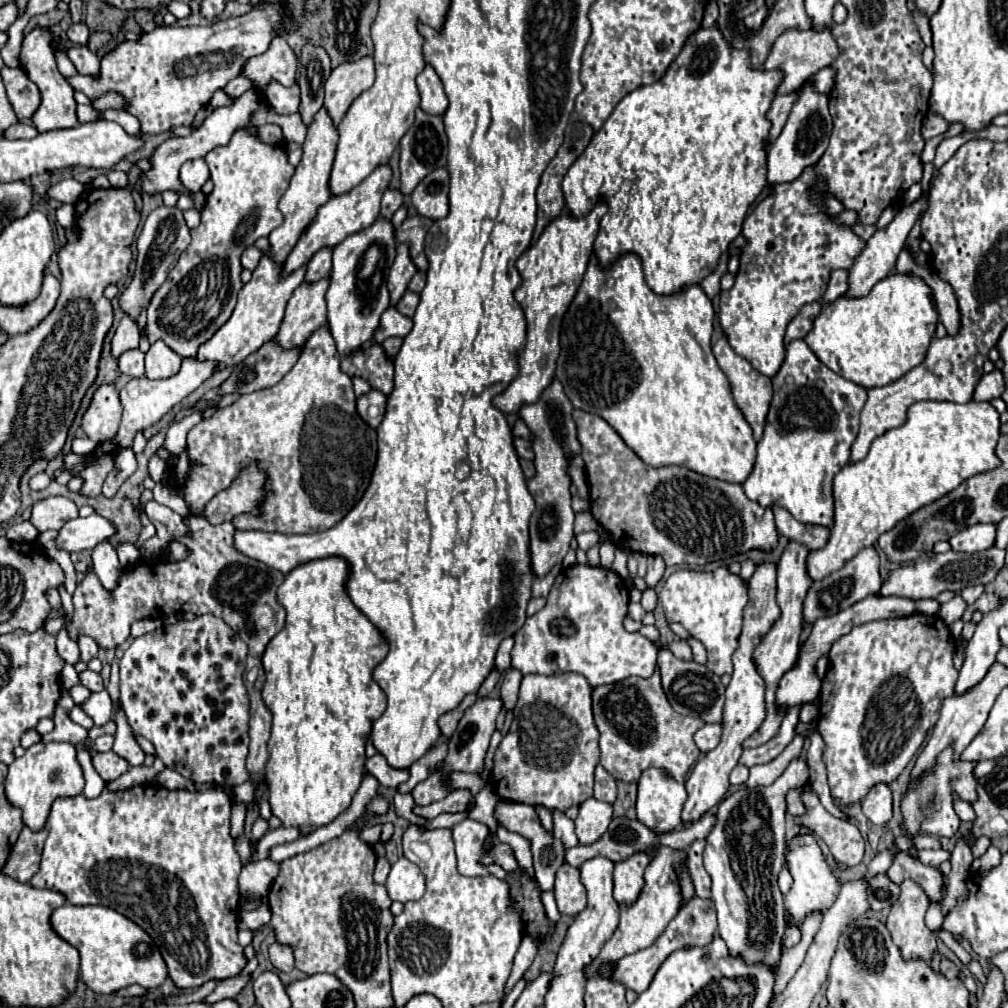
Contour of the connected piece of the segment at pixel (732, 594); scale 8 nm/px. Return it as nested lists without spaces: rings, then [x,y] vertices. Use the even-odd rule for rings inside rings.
[[[719,566],[711,572],[693,572],[677,570],[669,576],[663,590],[659,592],[667,622],[679,622],[687,632],[697,638],[707,650],[707,668],[713,674],[731,674],[733,672],[733,652],[739,646],[739,636],[743,628],[743,610],[749,600],[749,586],[739,574],[729,572],[727,566]]]

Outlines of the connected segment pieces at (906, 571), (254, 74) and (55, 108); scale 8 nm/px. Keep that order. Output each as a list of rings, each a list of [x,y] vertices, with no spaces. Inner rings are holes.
[[[995,546],[989,550],[981,550],[977,554],[961,554],[953,550],[945,554],[933,554],[925,562],[913,562],[913,564],[891,570],[877,594],[879,596],[903,596],[903,598],[917,600],[917,598],[935,598],[943,590],[961,592],[967,586],[975,586],[975,584],[985,586],[993,582],[997,572],[1003,568],[1003,558],[1005,558],[1005,550],[999,550]]]
[[[275,36],[265,54],[249,58],[245,68],[241,70],[241,76],[249,78],[255,88],[263,90],[271,82],[279,82],[281,86],[295,84],[295,72],[297,72],[295,52],[289,48],[285,38]]]
[[[35,26],[23,40],[21,46],[21,54],[19,54],[19,62],[21,68],[25,70],[27,78],[31,82],[37,84],[39,92],[41,92],[41,106],[37,108],[37,112],[33,114],[33,124],[39,132],[49,132],[49,130],[59,130],[59,128],[75,128],[79,124],[77,114],[75,114],[75,98],[73,98],[73,88],[71,84],[59,74],[57,70],[57,60],[55,54],[57,52],[65,52],[65,44],[61,42],[61,38],[51,30],[51,28],[41,28]]]

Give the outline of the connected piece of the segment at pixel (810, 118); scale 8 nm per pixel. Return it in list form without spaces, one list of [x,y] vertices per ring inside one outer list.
[[[805,88],[801,92],[801,98],[793,104],[791,114],[787,118],[787,124],[783,132],[777,136],[777,140],[771,144],[767,154],[767,182],[779,184],[779,182],[791,182],[801,174],[805,166],[813,166],[819,162],[823,152],[829,146],[829,136],[833,130],[831,114],[827,110],[827,96],[817,94],[813,88]]]

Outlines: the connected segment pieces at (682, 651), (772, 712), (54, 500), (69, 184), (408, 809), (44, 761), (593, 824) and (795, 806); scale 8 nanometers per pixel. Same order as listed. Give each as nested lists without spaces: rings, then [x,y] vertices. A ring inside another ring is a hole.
[[[677,640],[677,642],[669,644],[669,650],[671,650],[677,658],[681,658],[681,660],[691,660],[691,648],[689,648],[689,644],[683,642],[683,640]]]
[[[789,540],[789,544],[785,546],[785,550],[779,558],[779,566],[777,566],[777,604],[781,608],[781,618],[775,622],[775,626],[769,630],[769,634],[761,640],[761,644],[757,646],[757,650],[753,654],[757,670],[767,684],[767,694],[765,694],[767,718],[761,724],[761,728],[751,738],[747,738],[743,742],[743,748],[755,748],[755,746],[761,746],[767,740],[771,740],[777,734],[779,724],[783,720],[783,714],[781,714],[783,708],[775,704],[775,690],[777,690],[777,682],[779,682],[781,674],[785,674],[789,668],[793,668],[793,664],[797,660],[797,654],[799,654],[799,636],[801,636],[801,628],[803,628],[803,622],[805,622],[803,600],[805,600],[805,594],[811,586],[811,578],[805,574],[807,554],[809,554],[809,550],[803,544],[799,544],[795,540]]]
[[[49,496],[33,506],[29,522],[39,530],[59,530],[67,520],[77,518],[77,506],[63,496]]]
[[[67,178],[67,180],[61,180],[61,182],[53,184],[47,194],[49,194],[51,200],[63,202],[63,204],[75,204],[79,200],[79,196],[83,194],[83,190],[85,190],[83,184],[79,184],[73,178]]]
[[[395,794],[393,804],[395,804],[395,814],[397,814],[397,816],[401,816],[401,818],[413,822],[413,824],[427,824],[427,822],[429,822],[427,818],[417,816],[417,814],[413,812],[415,802],[413,802],[413,796],[411,796],[411,794]]]
[[[39,742],[9,766],[5,780],[7,800],[23,812],[23,824],[33,832],[43,830],[51,804],[63,796],[77,796],[83,792],[83,770],[75,758],[75,746],[69,742]]]
[[[587,798],[579,806],[579,816],[575,818],[575,832],[579,842],[581,844],[595,842],[601,834],[605,834],[611,818],[613,818],[613,808],[609,802]]]
[[[803,784],[803,786],[797,786],[793,790],[787,792],[787,810],[793,814],[793,816],[805,816],[807,814],[807,806],[805,802],[801,800],[801,794],[815,794],[815,790],[809,786],[809,784]]]

